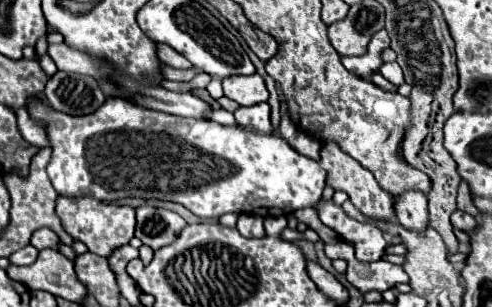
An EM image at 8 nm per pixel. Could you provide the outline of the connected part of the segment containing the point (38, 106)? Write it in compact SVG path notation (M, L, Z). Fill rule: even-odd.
M39 97L31 101L31 115L47 121L47 133L53 149L47 175L55 191L65 197L91 195L99 201L119 201L127 197L169 199L185 205L191 213L203 219L215 219L225 213L279 217L303 207L313 207L325 187L327 171L321 163L297 153L281 135L261 135L239 125L225 127L209 119L165 115L143 109L121 97L109 97L95 113L85 117L53 113Z

